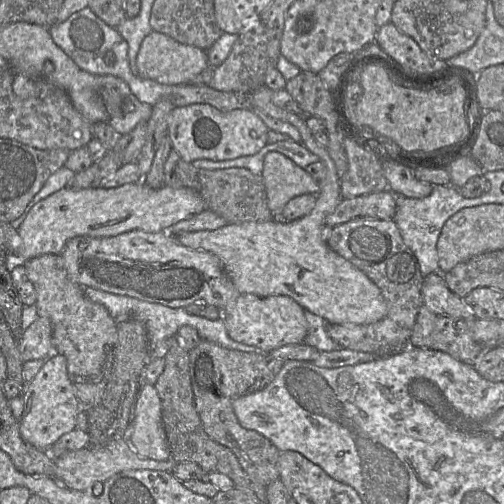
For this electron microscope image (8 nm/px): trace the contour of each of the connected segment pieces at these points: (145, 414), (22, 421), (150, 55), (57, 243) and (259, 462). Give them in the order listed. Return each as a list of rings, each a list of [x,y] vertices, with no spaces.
[[[142,384],[127,441],[143,458],[157,461],[170,459],[170,449],[162,423],[161,399],[152,384]]]
[[[62,354],[45,360],[35,378],[24,387],[24,411],[19,419],[21,437],[36,448],[48,451],[63,435],[73,431],[82,405],[68,376],[67,359]]]
[[[152,30],[140,47],[137,55],[139,75],[161,84],[187,84],[209,67],[207,51],[201,48],[182,44],[166,34]]]
[[[144,181],[117,188],[61,189],[38,202],[18,231],[16,256],[20,261],[53,254],[60,255],[68,240],[76,236],[113,237],[131,230],[170,231],[176,223],[206,210],[201,195],[192,188],[148,187]]]
[[[200,340],[190,351],[189,360],[195,408],[205,432],[213,440],[229,448],[252,479],[263,486],[269,486],[279,478],[280,451],[257,431],[240,425],[233,410],[233,401],[264,389],[275,379],[286,361],[273,358],[269,353],[227,349],[207,340]]]

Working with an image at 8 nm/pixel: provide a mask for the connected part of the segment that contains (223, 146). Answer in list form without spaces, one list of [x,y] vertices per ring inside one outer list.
[[[205,103],[175,107],[168,124],[172,148],[186,162],[197,159],[231,160],[258,153],[267,143],[269,128],[252,109],[221,111]]]

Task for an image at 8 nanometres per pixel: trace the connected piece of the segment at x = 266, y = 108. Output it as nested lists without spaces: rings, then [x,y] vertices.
[[[266,84],[261,85],[249,93],[250,107],[259,108],[269,116],[295,126],[301,135],[303,146],[317,155],[325,165],[326,173],[324,178],[319,181],[320,190],[316,195],[313,210],[308,215],[290,222],[271,220],[267,222],[232,223],[216,230],[181,232],[173,235],[179,243],[186,247],[206,251],[217,256],[224,271],[241,294],[254,294],[261,297],[272,295],[288,296],[305,310],[322,317],[328,324],[367,325],[375,323],[384,318],[387,312],[387,305],[380,289],[366,274],[332,250],[322,238],[322,230],[326,225],[326,216],[332,213],[343,199],[335,163],[330,157],[327,148],[319,145],[313,133],[308,129],[305,123],[306,115],[301,116],[275,105],[271,98],[273,92]]]

